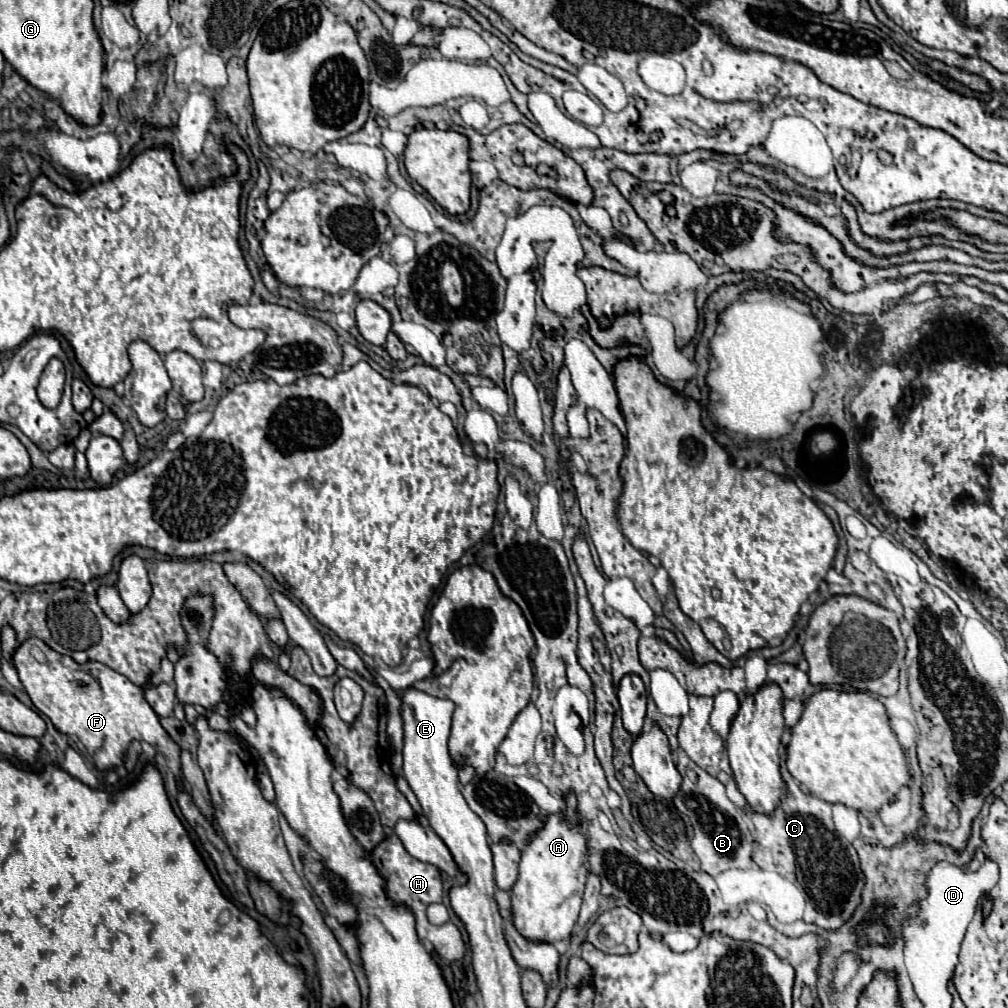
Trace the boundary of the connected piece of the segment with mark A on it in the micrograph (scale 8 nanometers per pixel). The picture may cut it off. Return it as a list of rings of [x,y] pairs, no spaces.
[[[573,793],[567,795],[567,815],[559,819],[557,815],[549,815],[545,819],[545,827],[529,841],[523,851],[519,865],[519,879],[513,887],[511,895],[511,913],[513,927],[533,943],[555,943],[567,939],[577,923],[577,915],[581,909],[585,879],[587,879],[587,847],[585,837],[579,833],[577,821],[577,799]]]

